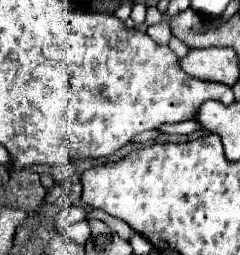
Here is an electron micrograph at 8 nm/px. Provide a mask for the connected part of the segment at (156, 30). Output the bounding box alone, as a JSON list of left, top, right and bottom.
[148,20,172,44]

